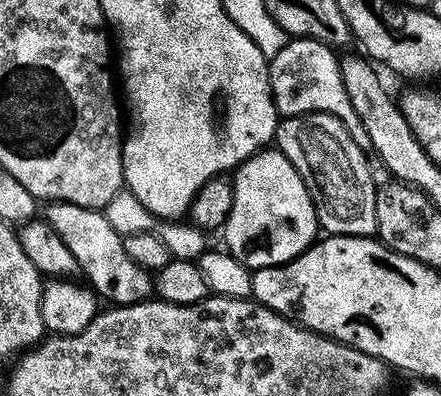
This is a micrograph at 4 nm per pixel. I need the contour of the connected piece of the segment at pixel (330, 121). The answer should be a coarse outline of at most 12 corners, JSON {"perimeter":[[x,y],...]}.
{"perimeter":[[327,113],[283,117],[319,226],[374,237],[371,158]]}

